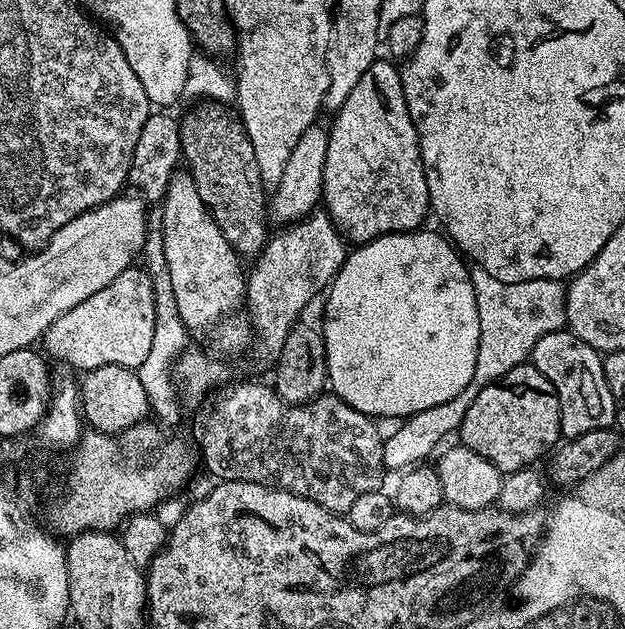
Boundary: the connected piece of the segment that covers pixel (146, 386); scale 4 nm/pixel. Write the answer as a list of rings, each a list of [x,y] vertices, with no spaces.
[[[158,207],[149,210],[146,239],[140,256],[141,264],[143,268],[147,269],[154,287],[155,323],[149,354],[146,355],[145,362],[139,365],[137,373],[142,382],[143,390],[146,391],[151,414],[154,417],[156,415],[155,420],[163,428],[170,429],[170,427],[176,426],[182,417],[181,398],[174,370],[175,362],[179,360],[180,354],[185,352],[189,346],[187,343],[190,342],[190,331],[178,315],[178,303],[175,302],[174,287],[171,286],[170,269],[166,264],[165,237],[162,227],[163,213],[163,210]]]

